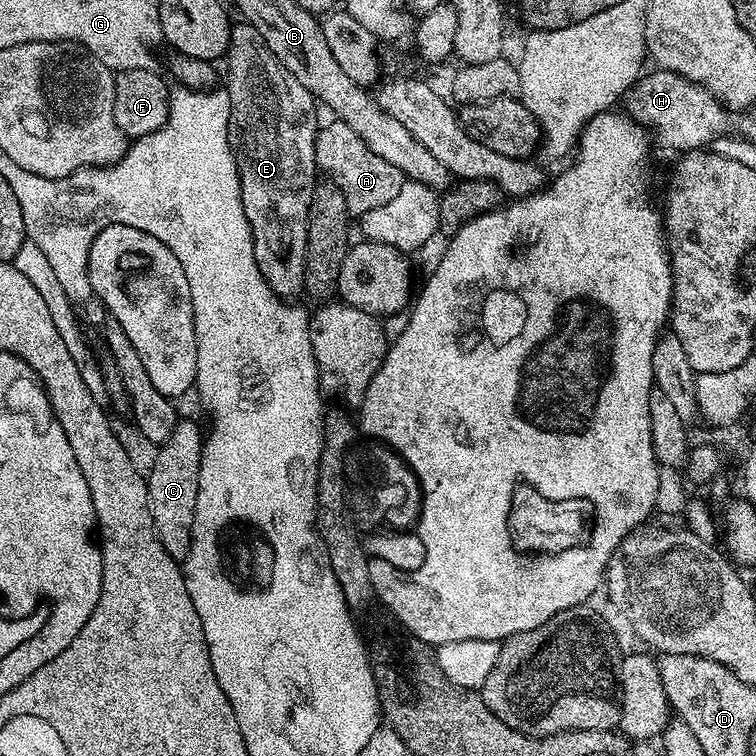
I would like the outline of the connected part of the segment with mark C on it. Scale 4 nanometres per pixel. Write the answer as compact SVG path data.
M177 419L173 432L159 445L157 452L160 453L152 464L152 473L149 471L146 476L148 505L156 527L156 536L177 562L187 557L192 545L194 510L198 506L198 478L204 445L203 433L200 434L200 428L194 421Z

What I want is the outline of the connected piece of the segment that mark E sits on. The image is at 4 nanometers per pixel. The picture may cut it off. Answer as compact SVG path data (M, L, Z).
M247 22L232 24L228 43L228 141L236 153L236 167L240 170L240 197L246 214L246 222L252 231L254 258L264 281L281 298L296 298L304 292L304 259L306 258L306 234L308 233L308 208L312 194L318 185L316 167L317 101L274 58L274 54L262 42L262 34Z

